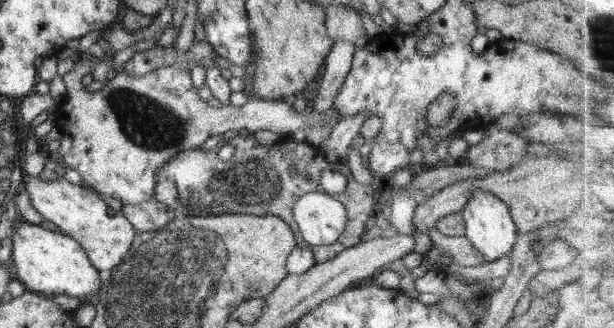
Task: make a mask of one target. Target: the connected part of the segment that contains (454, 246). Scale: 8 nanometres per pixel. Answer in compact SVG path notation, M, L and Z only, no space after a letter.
M432 229L427 234L434 246L447 252L458 266L478 266L485 262L485 258L475 250L466 236L446 236L438 229Z

